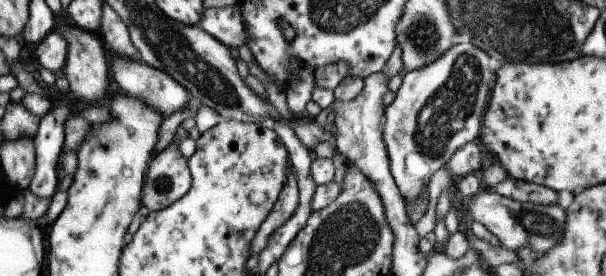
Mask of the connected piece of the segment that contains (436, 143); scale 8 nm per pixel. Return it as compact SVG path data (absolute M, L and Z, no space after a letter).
M470 43L453 44L433 63L407 72L401 80L393 101L384 107L381 131L388 155L391 177L397 186L406 207L408 203L427 189L429 177L444 167L451 154L467 142L477 140L480 133L481 114L487 103L487 82L493 80L489 72L489 57L478 45Z

